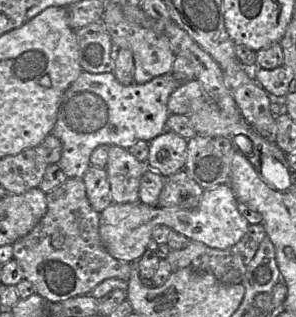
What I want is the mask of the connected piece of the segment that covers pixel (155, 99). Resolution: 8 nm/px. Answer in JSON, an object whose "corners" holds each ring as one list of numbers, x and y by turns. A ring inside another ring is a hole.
{"corners":[[82,71,79,77,64,92,58,109,57,120,51,134,62,143,60,160,56,163,67,178,82,178,90,164,90,155,99,145,116,145,124,149,139,141,150,142,166,130,170,113,167,103,170,94,184,82,179,82,170,73,156,76,143,84,122,85,112,72,91,74]]}

